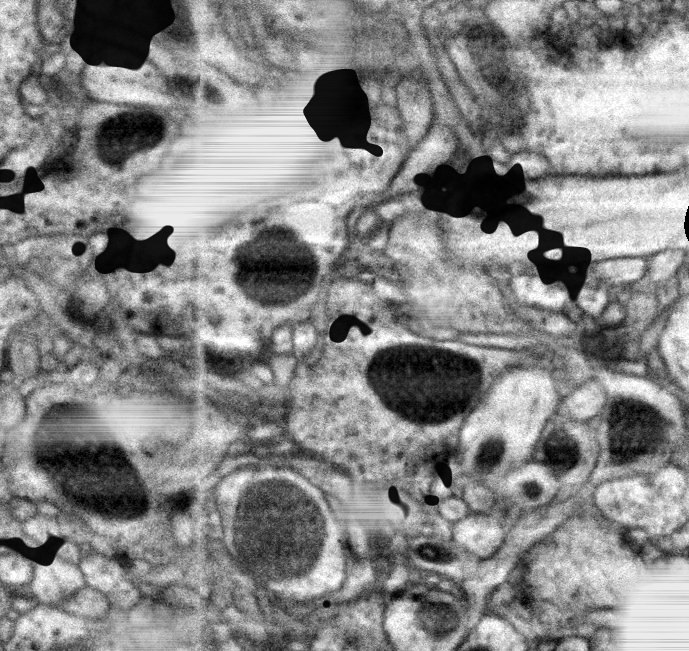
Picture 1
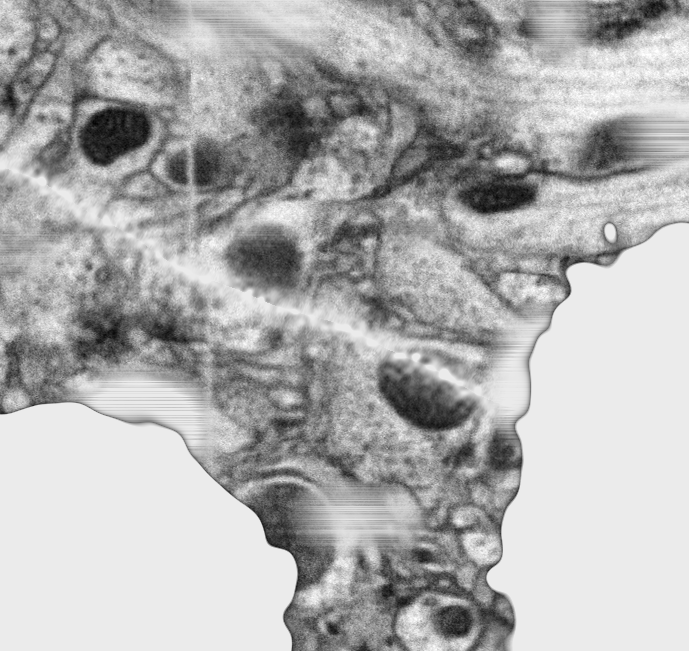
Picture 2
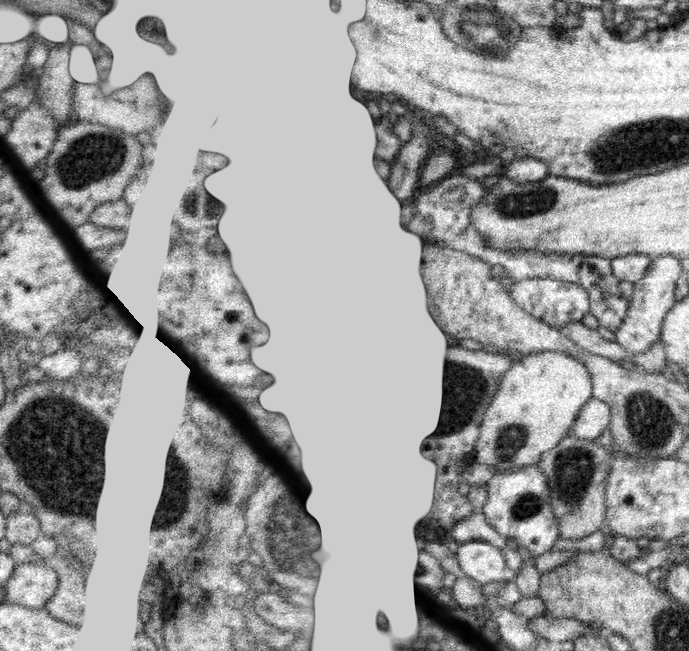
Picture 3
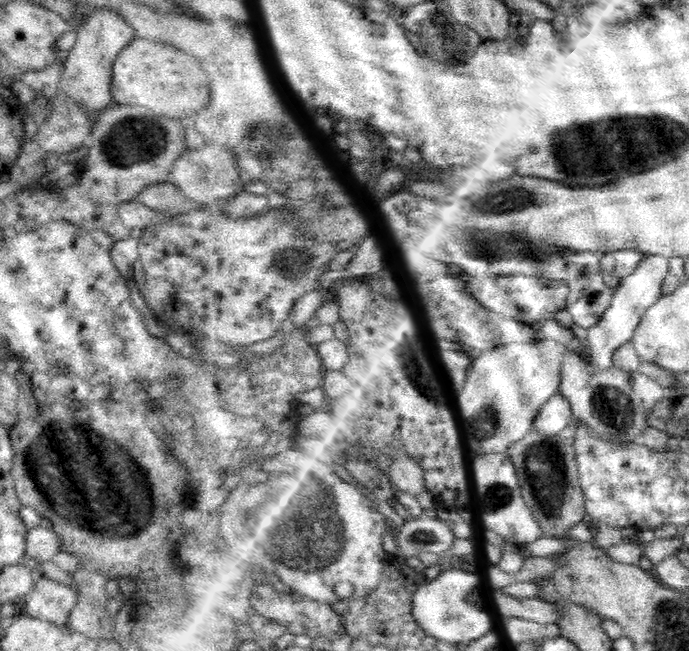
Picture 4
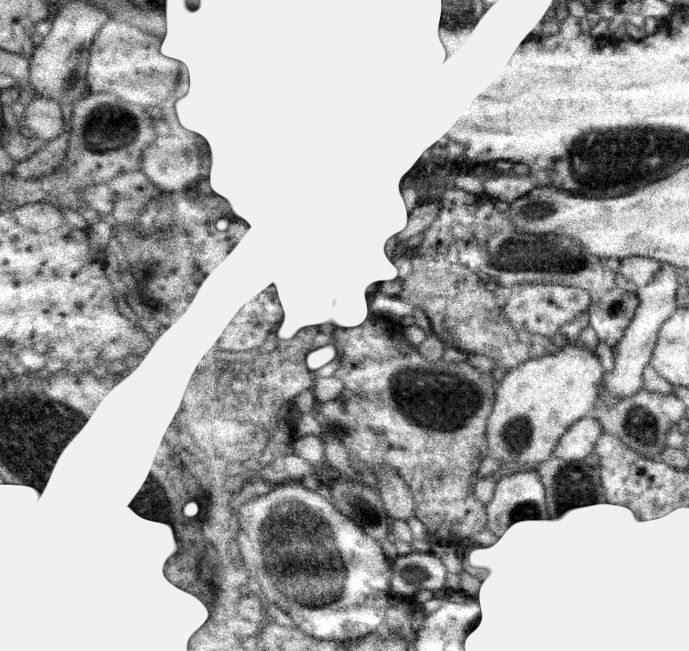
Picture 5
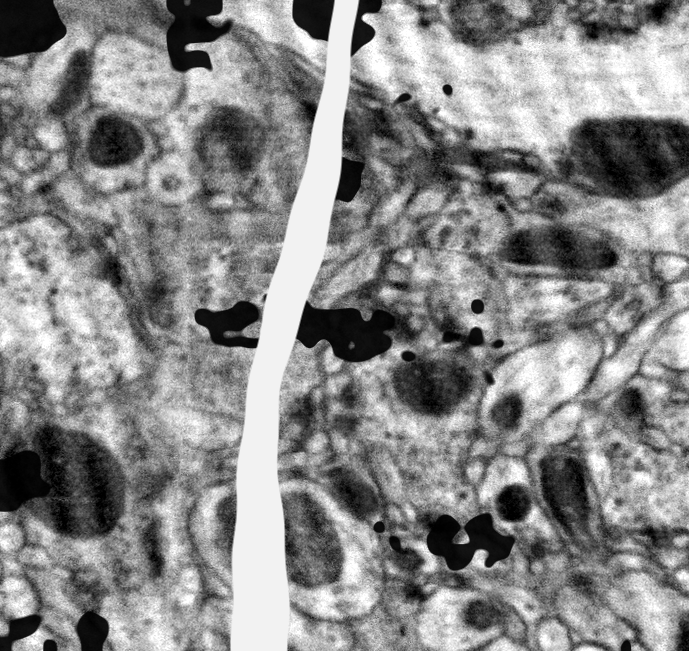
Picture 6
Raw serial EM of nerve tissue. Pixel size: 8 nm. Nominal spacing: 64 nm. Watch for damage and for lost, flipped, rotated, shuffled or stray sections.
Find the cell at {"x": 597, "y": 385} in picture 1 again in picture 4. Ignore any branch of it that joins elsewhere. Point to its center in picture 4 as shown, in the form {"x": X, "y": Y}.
{"x": 558, "y": 414}

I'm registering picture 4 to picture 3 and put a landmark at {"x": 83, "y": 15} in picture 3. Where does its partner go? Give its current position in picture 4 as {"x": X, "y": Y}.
{"x": 114, "y": 0}

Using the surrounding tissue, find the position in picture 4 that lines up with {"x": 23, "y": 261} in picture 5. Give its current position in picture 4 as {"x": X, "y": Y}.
{"x": 48, "y": 281}

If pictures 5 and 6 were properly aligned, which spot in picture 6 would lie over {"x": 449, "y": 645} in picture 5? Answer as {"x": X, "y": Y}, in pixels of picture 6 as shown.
{"x": 444, "y": 629}

